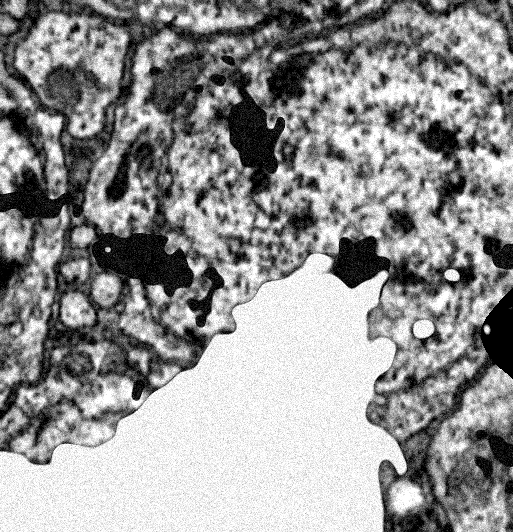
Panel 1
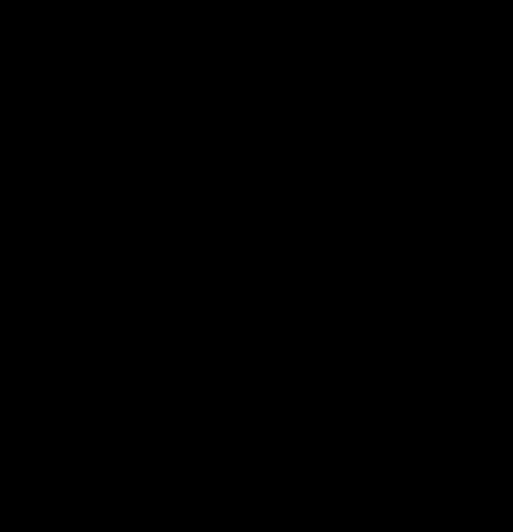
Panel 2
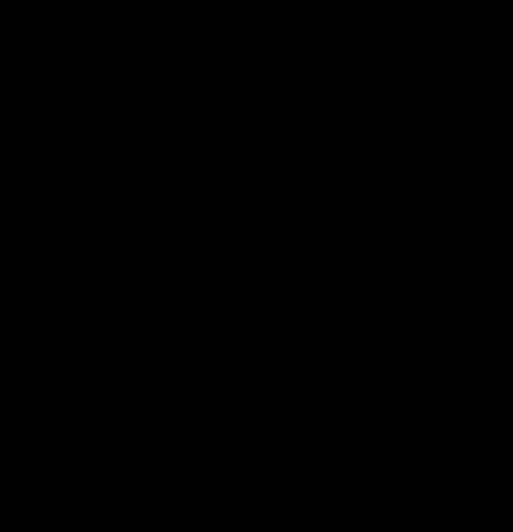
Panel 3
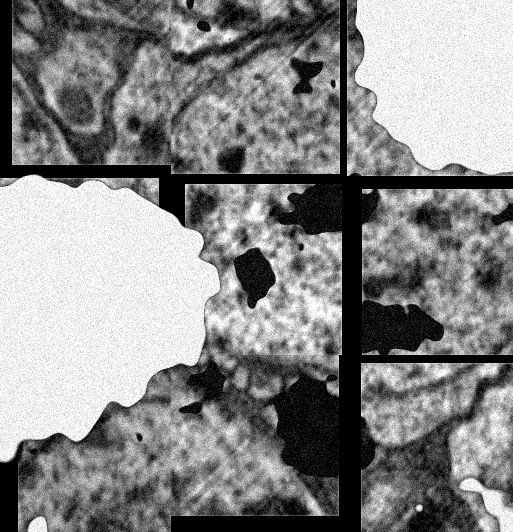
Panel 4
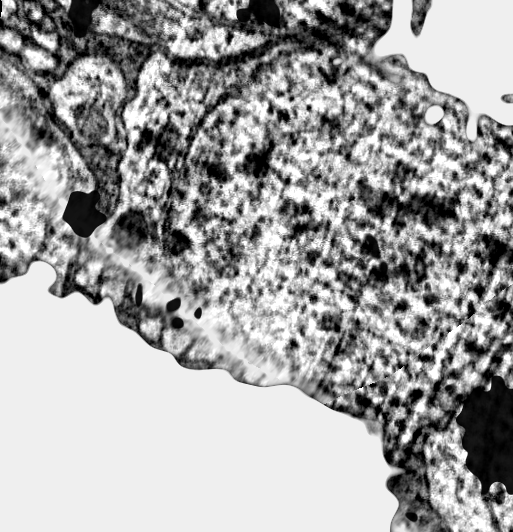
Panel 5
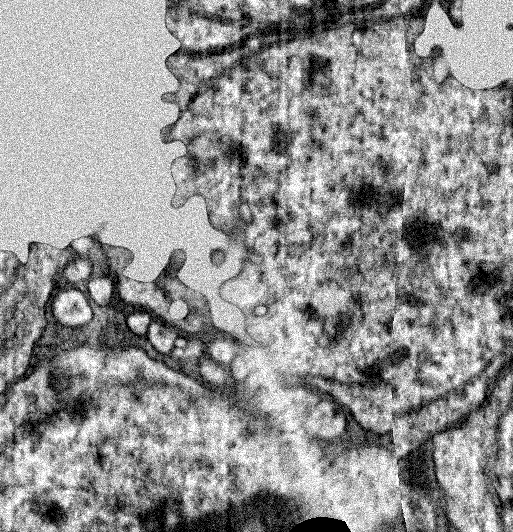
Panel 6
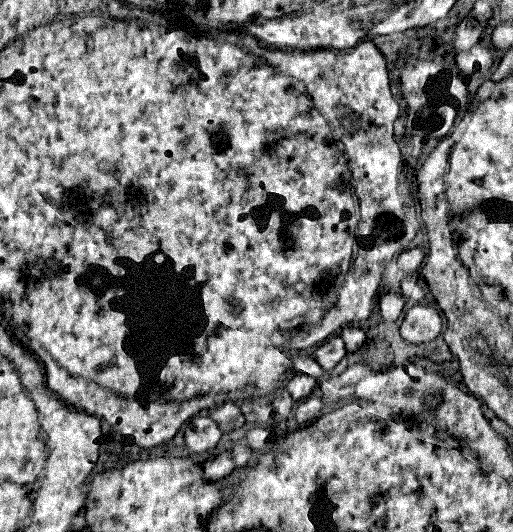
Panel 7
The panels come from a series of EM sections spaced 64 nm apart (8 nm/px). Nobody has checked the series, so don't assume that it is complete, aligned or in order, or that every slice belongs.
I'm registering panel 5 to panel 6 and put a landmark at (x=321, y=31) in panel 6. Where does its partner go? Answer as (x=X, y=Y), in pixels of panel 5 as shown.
(x=341, y=39)

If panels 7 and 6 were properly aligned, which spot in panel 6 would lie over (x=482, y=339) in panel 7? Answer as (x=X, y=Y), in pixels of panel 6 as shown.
(x=10, y=323)

